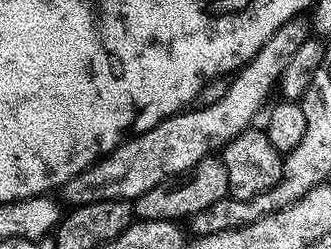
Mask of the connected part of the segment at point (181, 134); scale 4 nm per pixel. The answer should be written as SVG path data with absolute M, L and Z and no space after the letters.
M298 17L283 24L257 50L257 56L232 76L233 84L226 86L214 103L178 111L170 119L164 119L142 135L126 139L114 151L102 155L87 175L93 182L92 198L135 201L141 195L156 192L160 188L157 186L164 179L172 180L192 171L201 158L220 152L239 133L250 130L252 123L249 122L260 113L261 106L263 111L270 102L269 94L272 91L274 94L281 75L287 69L287 61L291 61L291 57L295 57L295 49L299 49L299 45L310 38L310 24L303 20L304 18Z

